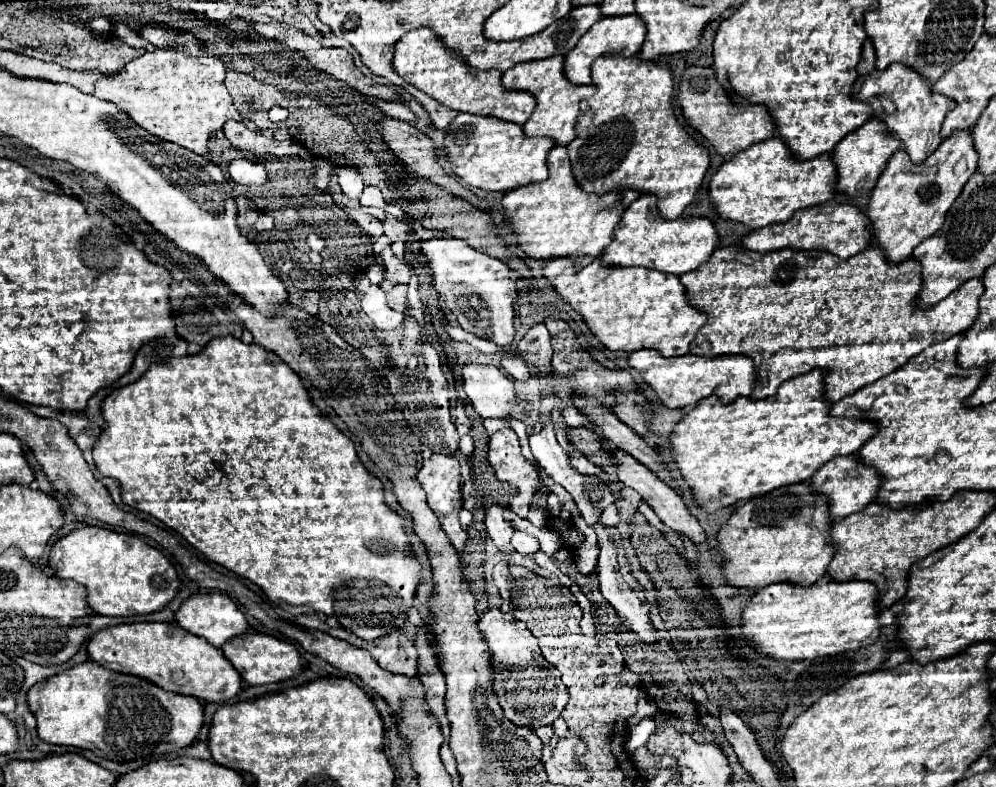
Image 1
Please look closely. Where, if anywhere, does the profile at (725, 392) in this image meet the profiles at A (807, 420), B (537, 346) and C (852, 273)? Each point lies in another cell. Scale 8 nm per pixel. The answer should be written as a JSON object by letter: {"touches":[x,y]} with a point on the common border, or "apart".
{"A":{"touches":[719,398]},"B":"apart","C":{"touches":[733,353]}}

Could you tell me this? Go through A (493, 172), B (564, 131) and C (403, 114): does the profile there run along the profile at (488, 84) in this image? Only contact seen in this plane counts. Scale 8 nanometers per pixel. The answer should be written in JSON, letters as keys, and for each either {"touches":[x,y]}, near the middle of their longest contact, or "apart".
{"A":{"touches":[492,116]},"B":{"touches":[521,90]},"C":"apart"}

